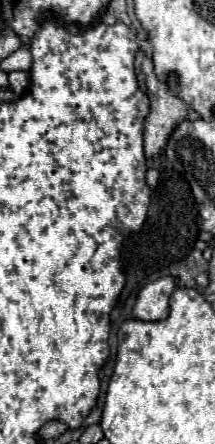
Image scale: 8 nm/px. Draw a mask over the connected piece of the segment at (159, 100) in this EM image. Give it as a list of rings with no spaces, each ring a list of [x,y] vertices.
[[[140,51],[136,55],[136,77],[138,77],[138,83],[140,83],[140,89],[148,95],[150,99],[150,115],[146,119],[146,125],[144,125],[144,151],[146,151],[146,157],[148,159],[154,159],[158,157],[164,147],[166,147],[166,141],[170,137],[170,133],[186,119],[188,115],[188,107],[186,103],[176,97],[176,77],[170,77],[168,83],[162,83],[158,81],[158,77],[154,75],[154,65],[152,65],[152,59],[146,57],[144,51]]]

